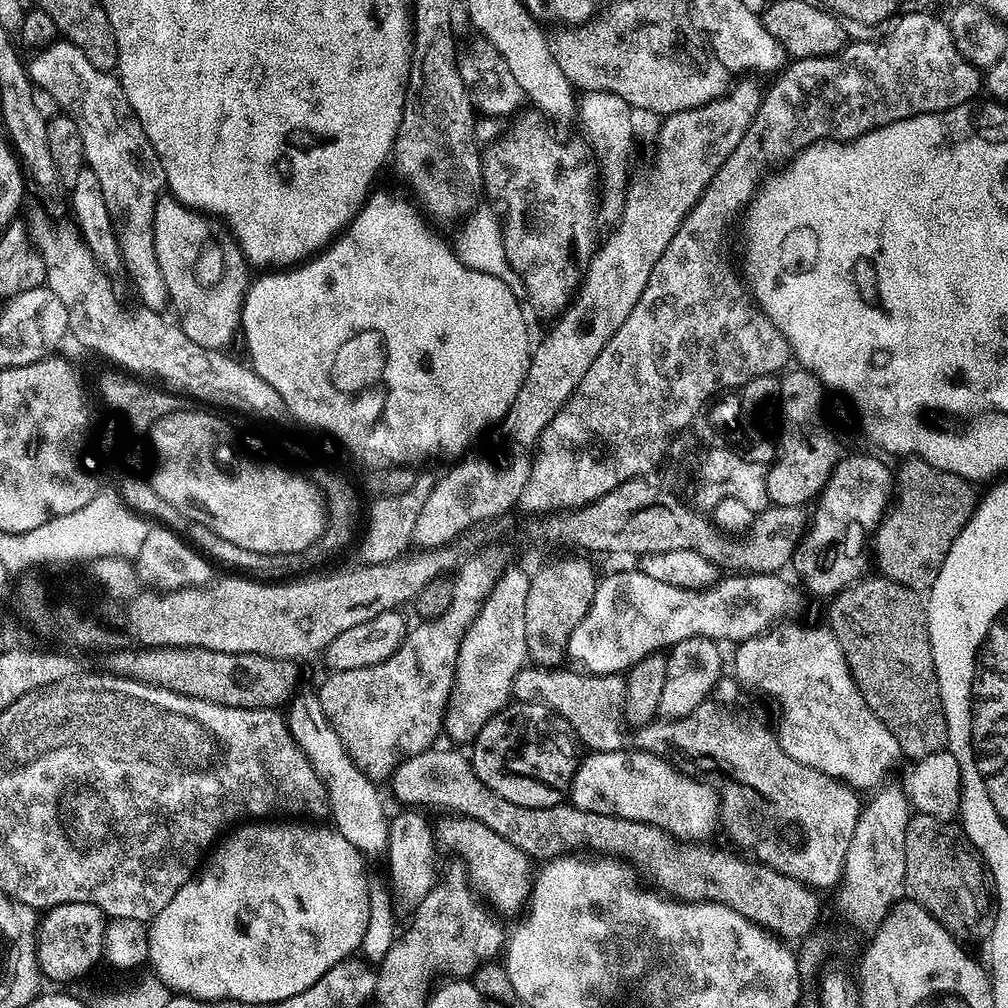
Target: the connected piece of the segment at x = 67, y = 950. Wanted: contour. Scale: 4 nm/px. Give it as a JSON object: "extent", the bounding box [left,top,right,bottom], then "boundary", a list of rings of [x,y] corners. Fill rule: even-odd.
{"extent":[37,903,108,982],"boundary":[[[93,903],[59,904],[45,913],[37,935],[41,973],[54,982],[72,982],[86,975],[103,959],[103,934],[108,918]]]}

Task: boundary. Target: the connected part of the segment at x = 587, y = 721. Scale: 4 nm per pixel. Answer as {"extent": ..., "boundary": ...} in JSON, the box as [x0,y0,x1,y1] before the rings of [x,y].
{"extent":[512,666,625,752],"boundary":[[[525,666],[514,678],[512,696],[526,704],[541,704],[554,710],[572,728],[577,741],[589,751],[613,752],[619,749],[617,720],[618,707],[624,691],[625,679],[615,673],[585,674],[567,672],[567,667],[542,668]]]}

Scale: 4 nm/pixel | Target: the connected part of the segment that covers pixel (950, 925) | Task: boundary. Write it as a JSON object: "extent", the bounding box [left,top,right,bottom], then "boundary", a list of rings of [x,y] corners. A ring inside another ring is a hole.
{"extent":[904,817,996,942],"boundary":[[[908,817],[904,842],[904,891],[961,942],[987,941],[996,921],[996,883],[984,855],[969,842],[963,827],[936,817]]]}

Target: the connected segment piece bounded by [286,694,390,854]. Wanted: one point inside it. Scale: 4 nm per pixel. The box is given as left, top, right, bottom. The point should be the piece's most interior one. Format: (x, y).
(356, 810)

